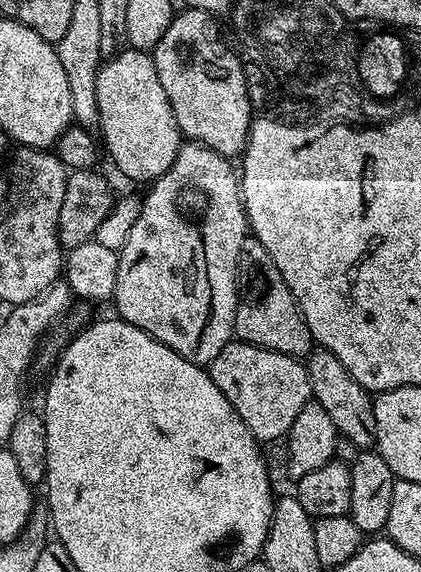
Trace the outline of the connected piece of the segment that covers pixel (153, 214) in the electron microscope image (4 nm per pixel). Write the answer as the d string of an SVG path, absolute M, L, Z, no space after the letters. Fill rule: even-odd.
M184 143L184 144L181 144L181 146L180 146L180 150L179 150L179 151L178 151L178 155L177 155L177 156L176 156L176 158L175 158L175 159L174 159L174 163L173 163L173 164L172 164L172 166L170 166L170 167L169 167L169 168L168 168L168 170L167 170L167 171L165 171L165 172L164 172L164 174L162 174L162 176L161 176L161 177L158 177L158 178L156 178L156 180L155 180L155 181L153 181L153 182L151 182L151 185L150 185L150 188L149 188L149 189L152 189L152 190L150 190L150 191L149 191L149 193L148 193L148 194L146 194L146 195L145 195L145 194L143 194L143 197L142 197L142 204L141 204L141 206L140 206L140 218L138 218L138 220L137 220L137 221L136 221L136 222L135 222L135 223L134 223L134 227L133 227L133 228L132 228L132 230L131 230L131 231L130 231L130 235L129 235L129 236L128 236L128 238L127 238L127 239L125 239L125 241L124 241L124 245L123 245L123 247L122 247L122 248L120 248L120 250L118 250L118 252L119 252L119 255L120 255L120 262L119 262L119 263L118 263L118 283L117 283L117 284L116 284L116 295L115 295L115 298L114 298L114 306L115 306L115 305L116 305L116 309L117 309L117 311L118 311L118 312L120 312L120 313L117 313L117 314L118 314L118 317L119 317L119 320L122 320L122 321L125 321L125 322L126 322L126 323L130 323L130 324L131 324L131 325L133 325L133 326L134 326L134 327L138 327L138 328L139 328L139 329L140 329L140 328L141 328L141 327L143 327L143 326L144 326L144 325L146 325L146 327L150 327L150 325L168 325L168 345L169 345L169 343L174 343L174 347L180 347L180 349L182 349L182 354L184 354L184 353L186 353L186 360L187 360L187 361L188 361L188 360L190 360L190 358L192 358L192 357L194 357L194 364L195 364L195 365L199 365L199 366L201 366L201 367L206 367L206 366L207 366L207 365L209 365L209 363L211 363L211 361L212 361L212 360L213 360L213 359L214 359L214 355L218 355L218 351L222 351L222 347L226 347L226 343L227 343L227 342L228 342L228 341L231 341L231 340L233 340L233 337L234 337L234 330L235 330L235 328L236 328L236 307L237 307L237 304L238 304L238 266L239 266L239 263L240 263L240 252L241 252L241 251L242 251L242 243L243 243L243 242L244 242L244 238L245 238L245 237L247 237L247 236L249 236L249 233L250 233L250 226L249 226L249 223L248 223L248 219L247 219L247 216L246 216L246 214L245 214L245 212L244 212L244 203L243 203L243 200L242 200L242 185L241 185L241 182L240 182L240 181L239 181L239 180L238 180L238 173L237 173L237 170L236 170L236 173L235 173L235 171L234 171L234 170L232 170L232 164L233 164L233 162L232 162L232 161L231 161L231 160L229 160L229 158L226 158L226 157L224 157L224 156L223 156L223 155L221 155L221 153L216 153L216 152L215 152L215 151L213 151L213 150L212 150L212 149L210 149L210 148L208 148L208 147L206 147L206 146L205 146L205 145L202 145L202 144L199 144L199 143ZM196 185L204 185L204 193L203 193L203 191L202 191L202 190L200 190L200 189L199 189L199 187L198 187L198 186L196 186ZM184 303L188 303L188 305L190 305L190 307L188 307L188 309L190 309L190 311L188 311L188 313L186 313L186 311L182 311L182 305L184 305ZM206 319L210 319L210 329L218 329L218 331L208 331L208 333L206 333L206 335L204 335L204 341L206 341L206 349L194 349L194 347L196 347L196 345L198 345L198 343L200 343L200 341L202 341L202 339L200 339L200 335L202 335L202 333L204 333L204 327L206 327Z

